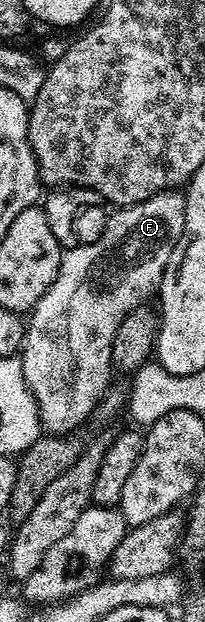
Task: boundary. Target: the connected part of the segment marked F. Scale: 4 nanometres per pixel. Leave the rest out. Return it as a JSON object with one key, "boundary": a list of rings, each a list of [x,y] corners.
{"boundary":[[[178,189],[161,191],[131,207],[119,207],[113,213],[115,215],[107,221],[106,228],[99,233],[98,239],[92,240],[91,243],[86,243],[86,241],[79,242],[77,247],[69,248],[69,250],[63,254],[62,264],[58,270],[57,277],[44,293],[44,297],[40,297],[40,301],[28,315],[28,326],[24,331],[24,346],[20,351],[22,368],[24,369],[24,381],[28,385],[32,397],[36,401],[38,412],[42,418],[43,428],[45,428],[47,432],[55,435],[77,432],[77,427],[80,426],[85,419],[89,420],[91,416],[93,416],[98,402],[111,386],[112,380],[110,380],[110,371],[112,372],[112,368],[114,367],[114,362],[112,361],[112,341],[116,341],[116,329],[120,329],[120,321],[124,321],[124,317],[128,317],[128,313],[132,313],[138,307],[143,306],[143,304],[147,302],[146,298],[148,298],[149,295],[151,298],[151,296],[157,292],[159,285],[162,284],[162,274],[168,265],[168,257],[172,257],[172,249],[176,245],[176,241],[180,241],[180,237],[184,233],[186,197],[185,194]]]}

